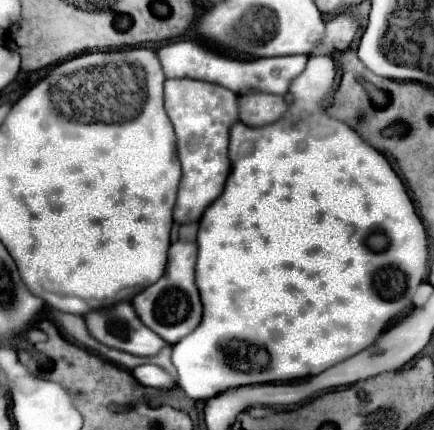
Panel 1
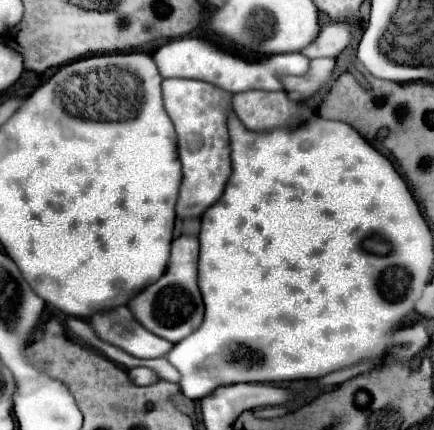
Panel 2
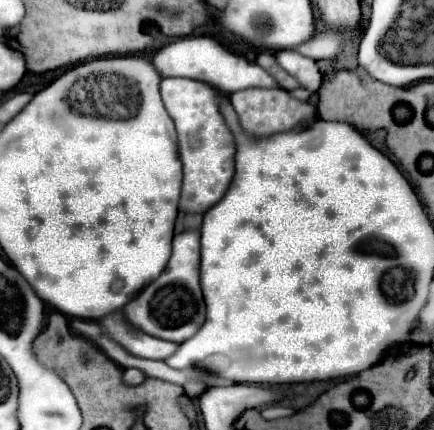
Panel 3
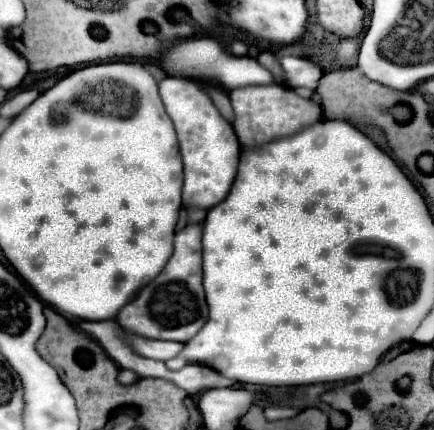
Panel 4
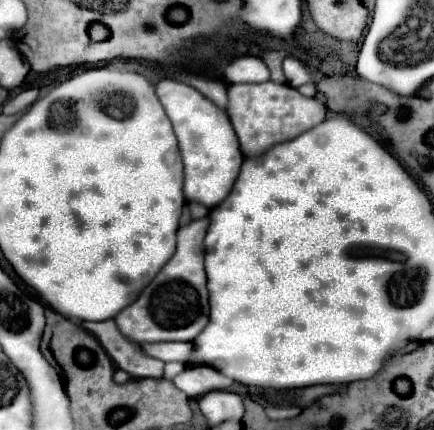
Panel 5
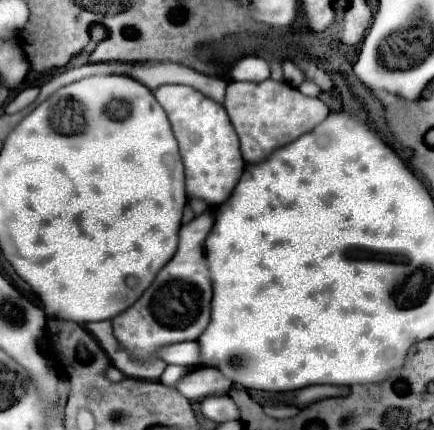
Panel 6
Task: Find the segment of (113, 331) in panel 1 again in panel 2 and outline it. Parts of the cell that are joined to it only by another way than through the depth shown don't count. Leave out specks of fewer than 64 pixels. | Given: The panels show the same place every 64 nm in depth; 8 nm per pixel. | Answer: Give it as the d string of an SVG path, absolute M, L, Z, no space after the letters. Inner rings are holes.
M128 306L98 312L88 322L100 340L118 346L136 358L160 358L174 346L172 342L148 332L138 320L134 320Z

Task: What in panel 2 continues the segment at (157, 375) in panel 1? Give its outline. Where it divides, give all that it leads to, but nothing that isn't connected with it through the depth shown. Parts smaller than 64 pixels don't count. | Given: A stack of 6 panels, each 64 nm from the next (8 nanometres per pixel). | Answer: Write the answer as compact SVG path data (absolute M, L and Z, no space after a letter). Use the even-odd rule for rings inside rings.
M132 368L132 370L128 370L128 374L138 386L150 386L150 384L160 380L158 374L154 370L150 370L150 368Z

